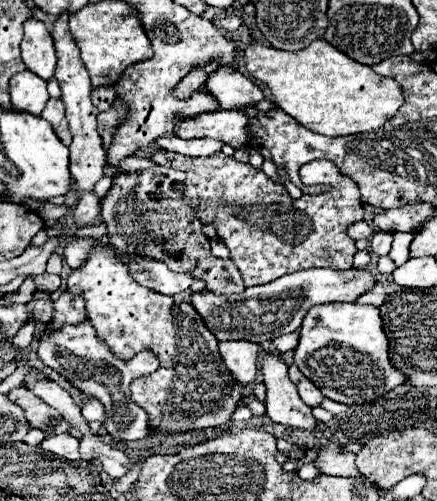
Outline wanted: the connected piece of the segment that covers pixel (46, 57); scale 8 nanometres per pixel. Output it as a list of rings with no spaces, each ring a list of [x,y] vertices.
[[[34,16],[24,22],[24,40],[22,40],[22,60],[28,70],[38,74],[44,80],[54,76],[56,68],[56,52],[54,42],[44,26],[44,22]]]

